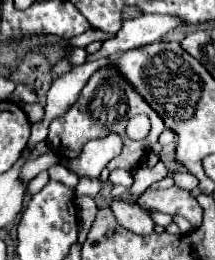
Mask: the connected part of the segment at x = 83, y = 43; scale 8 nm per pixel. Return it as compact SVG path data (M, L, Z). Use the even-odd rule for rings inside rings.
M90 28L88 31L84 32L81 35L67 39L68 43L73 47L83 47L85 48L88 44L94 41L106 41L110 38L113 38L115 34L104 33L100 30Z

